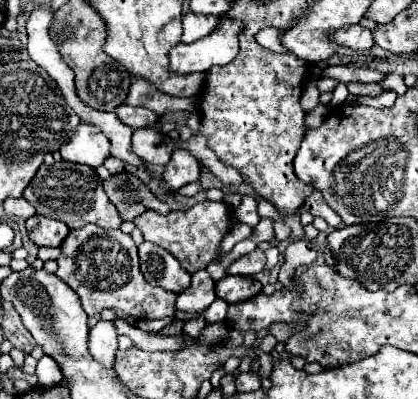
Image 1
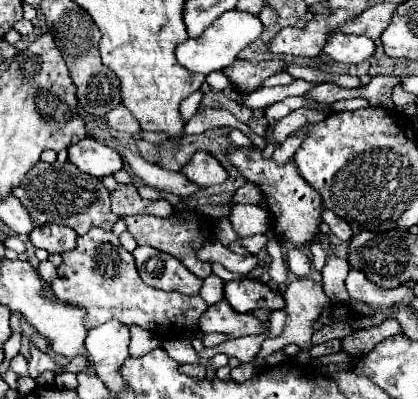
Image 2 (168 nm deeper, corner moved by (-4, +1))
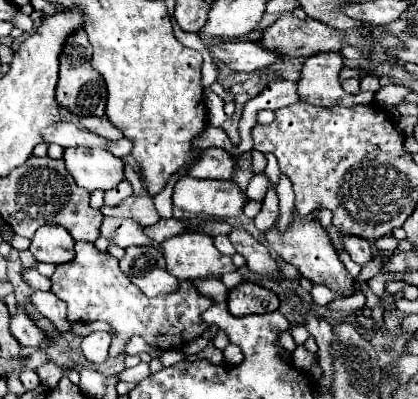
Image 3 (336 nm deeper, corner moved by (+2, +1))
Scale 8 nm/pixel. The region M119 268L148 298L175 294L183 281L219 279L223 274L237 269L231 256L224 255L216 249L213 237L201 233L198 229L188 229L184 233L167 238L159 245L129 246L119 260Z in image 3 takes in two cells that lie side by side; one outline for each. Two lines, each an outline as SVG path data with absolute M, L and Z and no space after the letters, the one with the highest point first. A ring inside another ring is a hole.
M188 229L184 233L177 234L159 244L162 255L165 258L166 268L169 274L180 279L181 282L199 279L219 279L223 274L234 272L237 267L232 262L232 257L220 253L213 244L213 237L201 233L198 229Z
M159 245L129 246L119 260L119 268L128 280L148 298L169 296L182 286L180 279L169 274Z

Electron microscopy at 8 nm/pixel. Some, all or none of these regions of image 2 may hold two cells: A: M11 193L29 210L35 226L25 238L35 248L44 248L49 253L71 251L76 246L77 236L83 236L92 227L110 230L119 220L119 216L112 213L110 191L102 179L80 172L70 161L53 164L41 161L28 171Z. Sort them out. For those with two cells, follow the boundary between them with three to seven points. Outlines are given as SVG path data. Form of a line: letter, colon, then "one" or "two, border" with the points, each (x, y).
A: two, border (35, 226), (51, 222), (68, 225), (79, 235)

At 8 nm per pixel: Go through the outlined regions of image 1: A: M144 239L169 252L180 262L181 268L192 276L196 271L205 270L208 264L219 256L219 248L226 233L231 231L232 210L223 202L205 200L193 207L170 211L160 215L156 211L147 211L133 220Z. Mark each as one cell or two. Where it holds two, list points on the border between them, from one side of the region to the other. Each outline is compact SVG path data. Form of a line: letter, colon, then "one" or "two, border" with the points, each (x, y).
A: one

